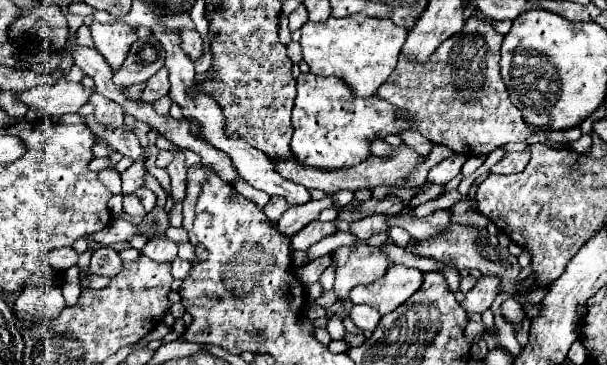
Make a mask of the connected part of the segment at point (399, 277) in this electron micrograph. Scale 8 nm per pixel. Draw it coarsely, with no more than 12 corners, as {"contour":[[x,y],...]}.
{"contour":[[392,265],[370,285],[350,291],[352,303],[392,313],[422,285],[422,273]]}

